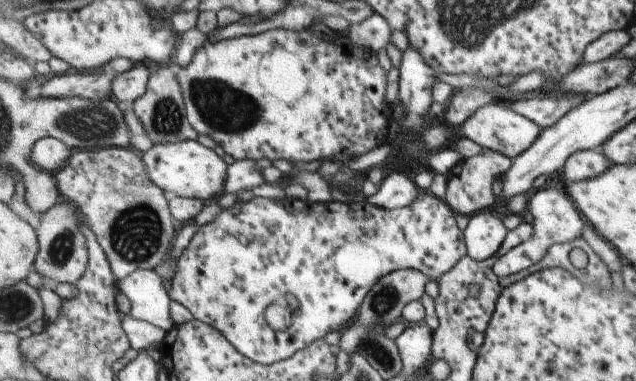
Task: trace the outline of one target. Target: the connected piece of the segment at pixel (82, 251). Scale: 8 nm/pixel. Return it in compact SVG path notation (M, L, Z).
M61 200L55 207L41 216L40 227L37 229L40 251L37 256L35 274L43 279L51 279L58 283L76 285L85 275L89 265L89 249L81 225L86 224L81 209L76 204Z

